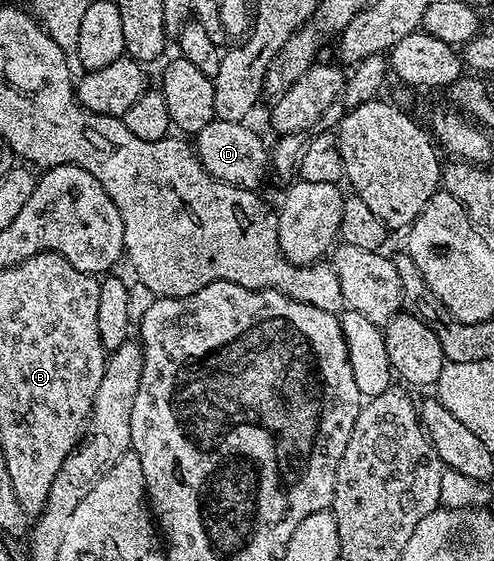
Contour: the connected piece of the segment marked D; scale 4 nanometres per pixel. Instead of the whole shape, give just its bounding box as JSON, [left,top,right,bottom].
[193,119,269,192]

